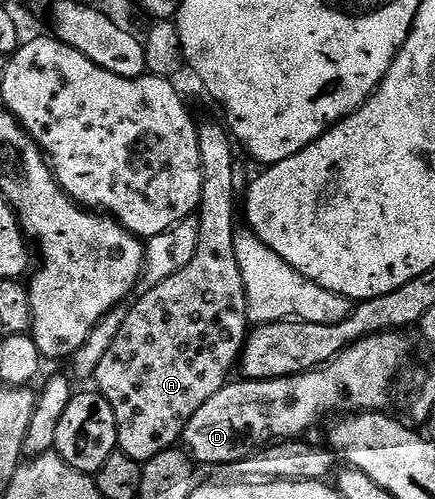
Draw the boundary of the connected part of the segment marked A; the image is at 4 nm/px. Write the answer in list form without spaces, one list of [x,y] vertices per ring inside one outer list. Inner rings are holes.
[[[203,121],[198,127],[200,168],[202,169],[202,203],[198,205],[196,211],[198,219],[196,256],[192,256],[192,260],[188,260],[188,264],[184,264],[184,268],[180,268],[180,272],[172,272],[172,276],[168,276],[168,280],[151,285],[149,287],[150,291],[134,307],[131,305],[127,309],[126,318],[116,332],[116,340],[112,340],[112,344],[108,344],[108,352],[100,360],[100,368],[96,368],[92,379],[93,385],[98,385],[95,386],[97,393],[102,394],[104,400],[108,400],[108,404],[112,404],[112,412],[116,412],[118,450],[123,454],[132,456],[132,460],[140,463],[152,460],[152,456],[160,456],[160,452],[175,449],[181,443],[182,434],[186,430],[188,420],[192,420],[192,416],[196,416],[196,412],[200,412],[203,404],[208,400],[212,400],[212,396],[216,396],[216,392],[220,392],[220,388],[226,386],[228,379],[231,377],[230,369],[233,366],[235,369],[242,353],[242,345],[246,342],[248,304],[246,303],[246,293],[244,292],[244,276],[240,276],[240,264],[236,264],[236,244],[234,243],[236,233],[236,225],[234,226],[234,197],[236,197],[234,188],[234,172],[236,169],[234,150],[236,151],[236,146],[232,141],[229,129],[221,121],[218,122],[205,123]]]

